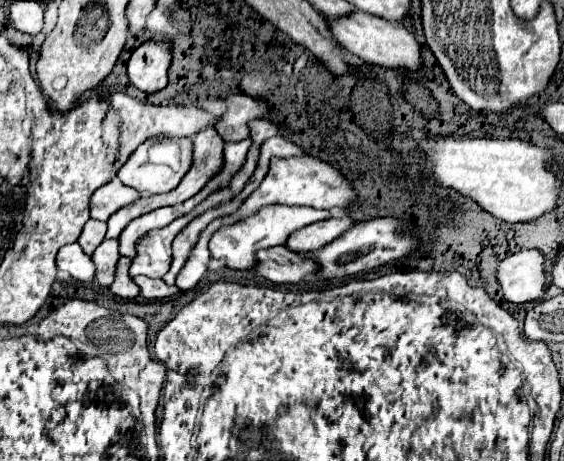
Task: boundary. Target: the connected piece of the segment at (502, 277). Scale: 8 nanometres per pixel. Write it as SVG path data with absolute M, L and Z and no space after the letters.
M537 249L519 251L499 261L495 271L505 301L529 303L543 297L547 289L545 259Z

